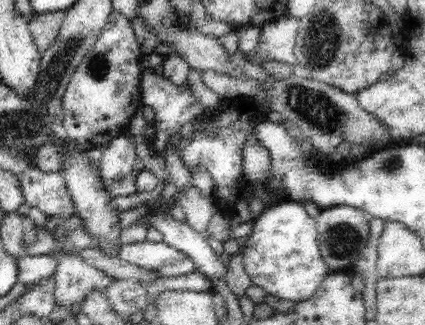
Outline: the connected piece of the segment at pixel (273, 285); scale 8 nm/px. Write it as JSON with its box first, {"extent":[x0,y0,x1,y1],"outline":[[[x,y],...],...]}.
{"extent":[242,199,329,303],"outline":[[[279,199],[266,207],[252,223],[252,233],[242,247],[244,270],[248,273],[252,284],[261,286],[268,295],[282,300],[295,303],[308,300],[329,272],[318,248],[317,220],[306,213],[302,202]]]}

